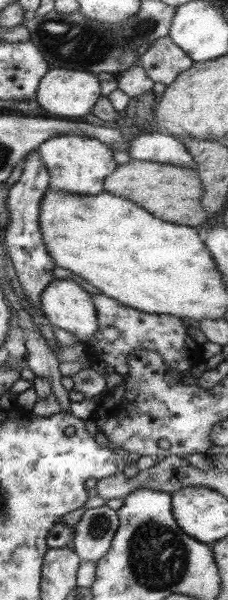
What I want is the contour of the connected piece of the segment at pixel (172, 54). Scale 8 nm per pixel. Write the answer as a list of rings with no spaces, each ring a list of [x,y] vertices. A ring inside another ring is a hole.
[[[168,36],[154,40],[150,47],[142,50],[138,66],[144,69],[153,83],[170,85],[178,73],[190,69],[194,63]]]

